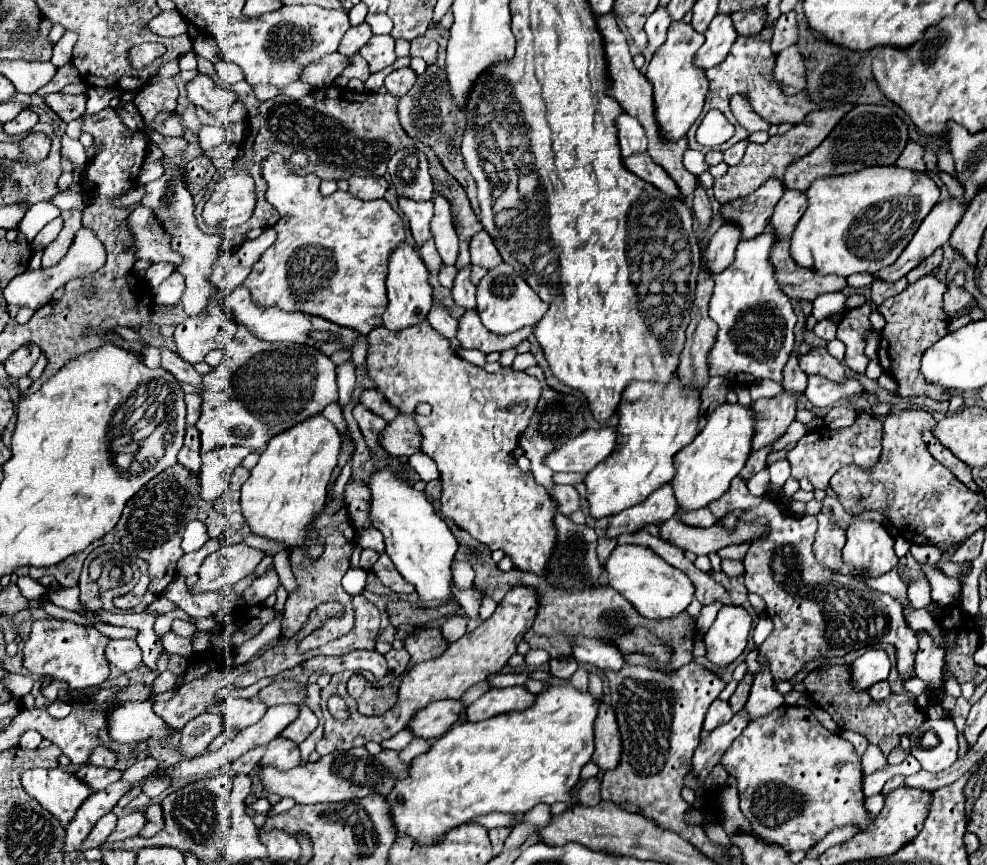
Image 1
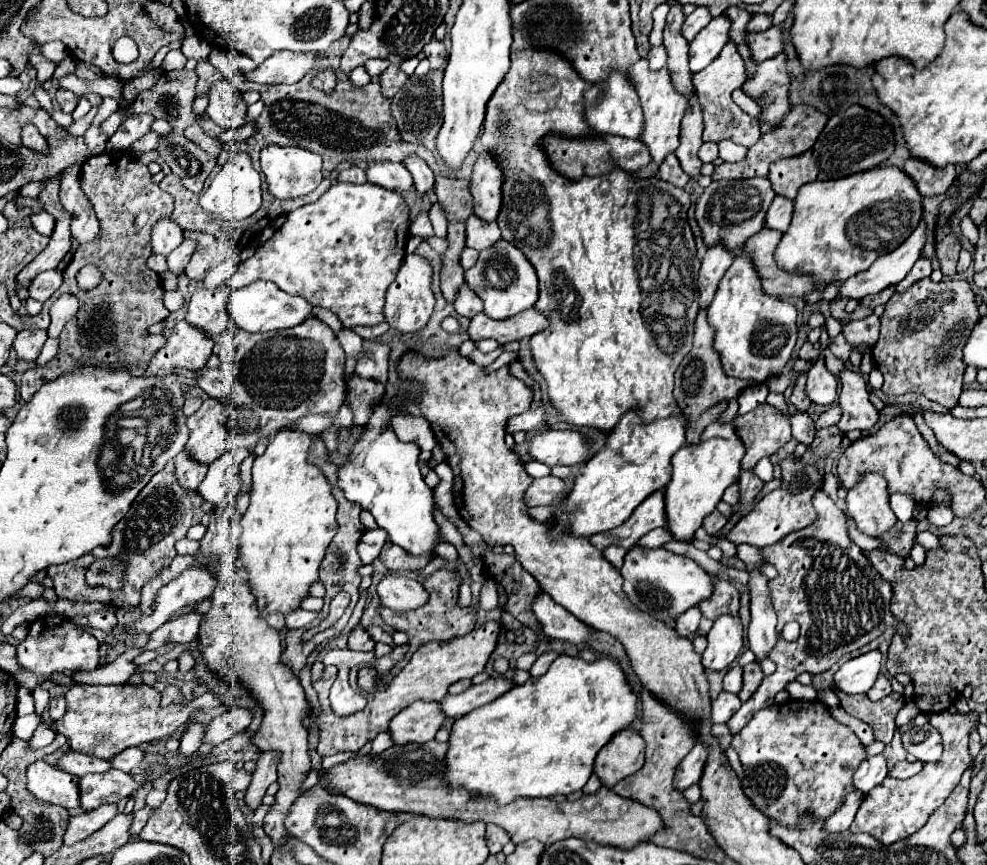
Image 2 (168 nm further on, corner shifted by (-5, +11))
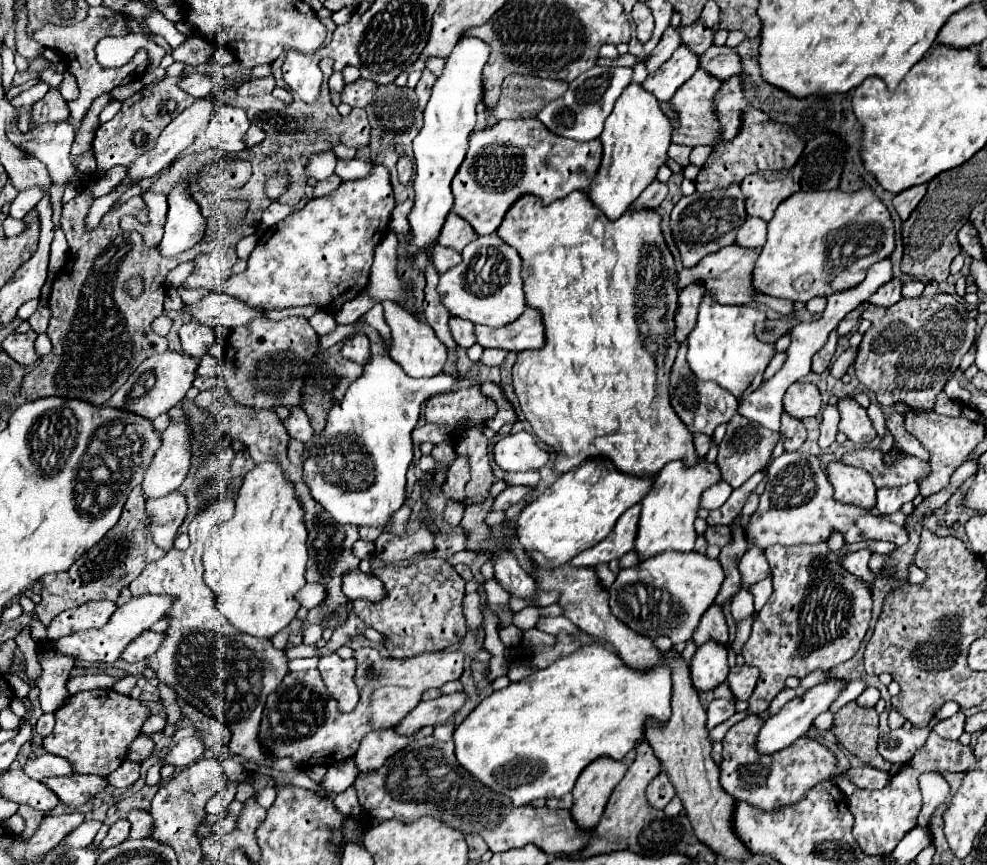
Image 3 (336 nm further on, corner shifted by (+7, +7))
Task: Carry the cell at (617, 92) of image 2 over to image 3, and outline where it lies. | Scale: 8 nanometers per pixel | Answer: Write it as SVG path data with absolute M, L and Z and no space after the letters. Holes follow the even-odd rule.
M596 65L592 69L588 69L586 73L582 73L580 77L576 77L570 85L568 91L558 97L556 101L550 101L550 105L546 105L540 113L538 119L552 131L558 133L562 137L568 139L576 139L576 141L592 141L598 139L600 133L604 131L604 121L606 117L612 113L614 101L620 97L622 89L632 81L632 67L602 67Z

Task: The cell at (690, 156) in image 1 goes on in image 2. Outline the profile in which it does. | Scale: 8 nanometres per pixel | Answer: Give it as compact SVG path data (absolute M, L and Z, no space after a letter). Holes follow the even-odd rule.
M634 63L628 69L628 75L630 75L630 81L634 83L634 89L638 91L640 105L642 105L642 111L644 111L644 131L642 131L640 141L648 147L650 157L652 157L652 163L634 171L632 179L650 179L658 173L658 167L662 165L662 161L670 153L674 153L680 145L680 121L682 121L682 117L688 109L688 97L680 95L672 87L672 81L670 81L670 75L666 73L666 69L660 69L656 73L652 73L646 63Z

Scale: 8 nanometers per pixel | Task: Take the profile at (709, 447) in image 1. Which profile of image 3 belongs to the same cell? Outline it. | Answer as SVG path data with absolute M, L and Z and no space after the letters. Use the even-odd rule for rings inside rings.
M698 457L694 465L686 465L684 461L670 461L658 473L650 493L642 499L642 515L638 521L636 535L636 551L642 559L662 553L666 549L674 551L692 551L698 533L694 531L694 521L700 511L702 493L716 485L722 479L718 463L710 463L704 457Z

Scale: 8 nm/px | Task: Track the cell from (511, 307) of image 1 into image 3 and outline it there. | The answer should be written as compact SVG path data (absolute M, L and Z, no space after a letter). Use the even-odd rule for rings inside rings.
M484 235L462 249L462 263L440 275L438 293L450 315L464 317L478 325L502 327L516 321L524 309L522 259L516 249L496 235Z

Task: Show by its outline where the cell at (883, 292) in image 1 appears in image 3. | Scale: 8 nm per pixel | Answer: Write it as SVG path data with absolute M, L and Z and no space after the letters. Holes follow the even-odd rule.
M866 301L866 303L862 303L860 307L856 307L854 311L850 311L842 321L837 326L837 331L840 337L845 336L846 333L850 333L856 325L858 325L858 319L860 319L860 315L862 315L862 311L868 307L870 303Z

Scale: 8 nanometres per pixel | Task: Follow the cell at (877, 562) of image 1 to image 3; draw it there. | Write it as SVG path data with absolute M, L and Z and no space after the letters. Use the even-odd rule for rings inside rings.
M842 461L828 465L828 479L834 487L834 499L864 509L876 507L876 487L864 469L854 469Z

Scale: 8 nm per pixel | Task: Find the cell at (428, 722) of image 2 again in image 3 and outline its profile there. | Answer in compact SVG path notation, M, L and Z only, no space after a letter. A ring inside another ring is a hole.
M388 727L388 729L376 729L372 733L368 733L364 739L362 739L362 745L358 749L358 753L354 755L356 759L356 765L360 769L360 773L364 771L372 771L372 769L378 769L384 765L384 761L388 757L392 757L396 751L404 749L406 745L422 739L422 737L428 737L432 735L432 727L422 727L418 729L414 735L406 737L406 735L400 735L396 731L396 727Z

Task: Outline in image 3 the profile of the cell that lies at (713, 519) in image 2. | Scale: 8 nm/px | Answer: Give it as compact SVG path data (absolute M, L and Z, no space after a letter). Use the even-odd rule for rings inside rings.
M708 525L704 531L704 539L708 545L726 545L726 541L730 541L730 529L724 525Z

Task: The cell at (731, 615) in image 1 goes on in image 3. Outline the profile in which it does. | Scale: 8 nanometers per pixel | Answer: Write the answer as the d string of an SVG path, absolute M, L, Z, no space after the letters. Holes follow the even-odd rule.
M710 639L696 649L690 661L692 683L696 689L708 691L726 681L728 675L728 651L718 641Z

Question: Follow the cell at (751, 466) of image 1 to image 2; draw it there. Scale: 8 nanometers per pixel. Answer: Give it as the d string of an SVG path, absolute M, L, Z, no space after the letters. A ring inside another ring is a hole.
M740 471L740 479L738 479L738 487L740 487L740 517L748 515L754 509L754 501L756 495L760 493L760 489L764 487L764 483L754 475L754 471Z

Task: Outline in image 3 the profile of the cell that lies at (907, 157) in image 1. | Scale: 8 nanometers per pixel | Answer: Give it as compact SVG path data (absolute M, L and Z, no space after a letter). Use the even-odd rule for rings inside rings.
M922 183L922 185L914 185L910 189L896 193L894 207L902 219L908 219L910 213L916 209L916 205L922 201L922 197L926 195L926 187L928 187L928 183Z

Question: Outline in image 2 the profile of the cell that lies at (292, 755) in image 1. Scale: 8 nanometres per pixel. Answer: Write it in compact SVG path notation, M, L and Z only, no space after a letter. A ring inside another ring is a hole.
M268 751L268 753L260 753L260 759L258 759L258 765L256 765L256 771L252 775L252 783L244 795L244 801L246 801L246 807L250 811L256 811L260 805L262 805L262 797L266 795L266 789L276 781L278 773L276 773L276 767L278 767L278 755L274 751Z

